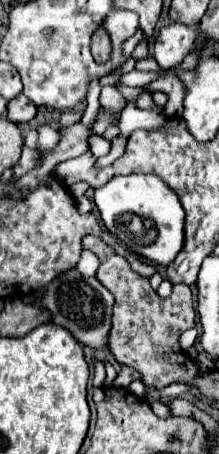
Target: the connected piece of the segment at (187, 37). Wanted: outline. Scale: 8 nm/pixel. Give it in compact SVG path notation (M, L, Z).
M169 24L161 28L153 44L153 58L161 68L169 70L183 62L183 58L193 50L197 32L183 24Z

